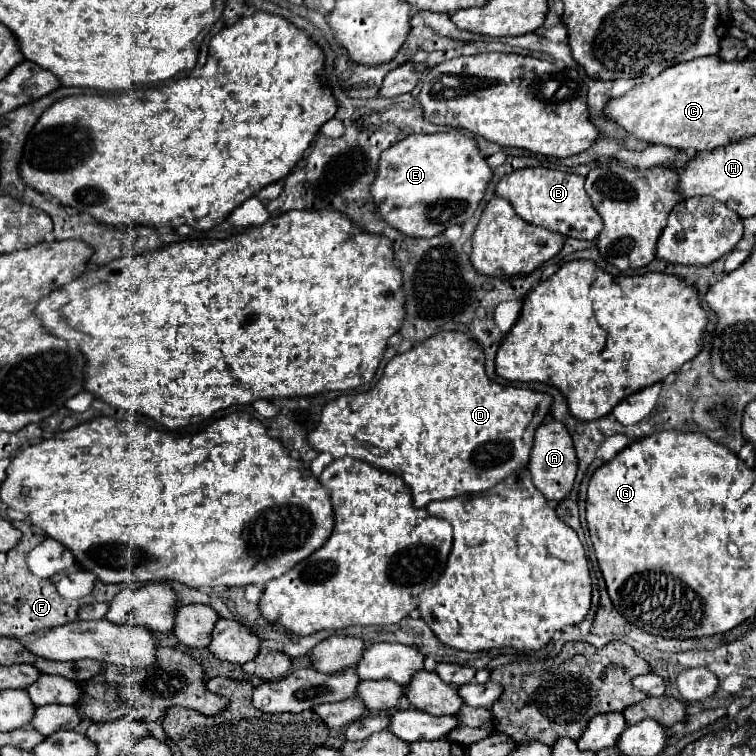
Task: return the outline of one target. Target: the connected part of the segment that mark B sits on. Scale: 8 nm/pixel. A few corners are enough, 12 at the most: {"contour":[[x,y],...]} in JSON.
{"contour":[[525,167],[497,195],[565,237],[595,239],[603,219],[583,175]]}

